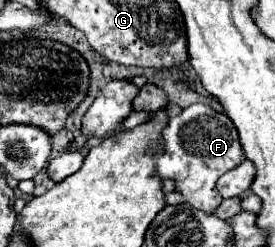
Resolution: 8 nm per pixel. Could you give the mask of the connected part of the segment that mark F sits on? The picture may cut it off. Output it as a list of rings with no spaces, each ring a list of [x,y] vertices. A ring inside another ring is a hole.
[[[191,104],[179,116],[169,118],[161,138],[161,142],[151,142],[147,150],[155,160],[155,174],[161,180],[173,180],[175,192],[179,192],[187,204],[207,214],[215,214],[223,202],[217,180],[243,162],[243,148],[239,146],[239,134],[231,118],[205,104]]]

